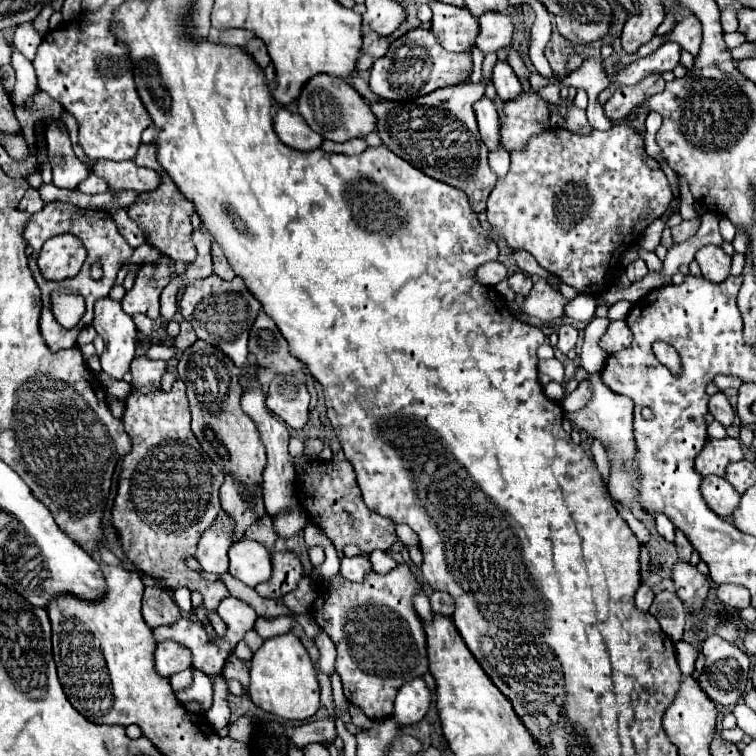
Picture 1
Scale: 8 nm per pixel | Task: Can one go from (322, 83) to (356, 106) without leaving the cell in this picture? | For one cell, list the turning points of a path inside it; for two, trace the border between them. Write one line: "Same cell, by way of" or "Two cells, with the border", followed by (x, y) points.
Same cell, by way of (342, 95)

